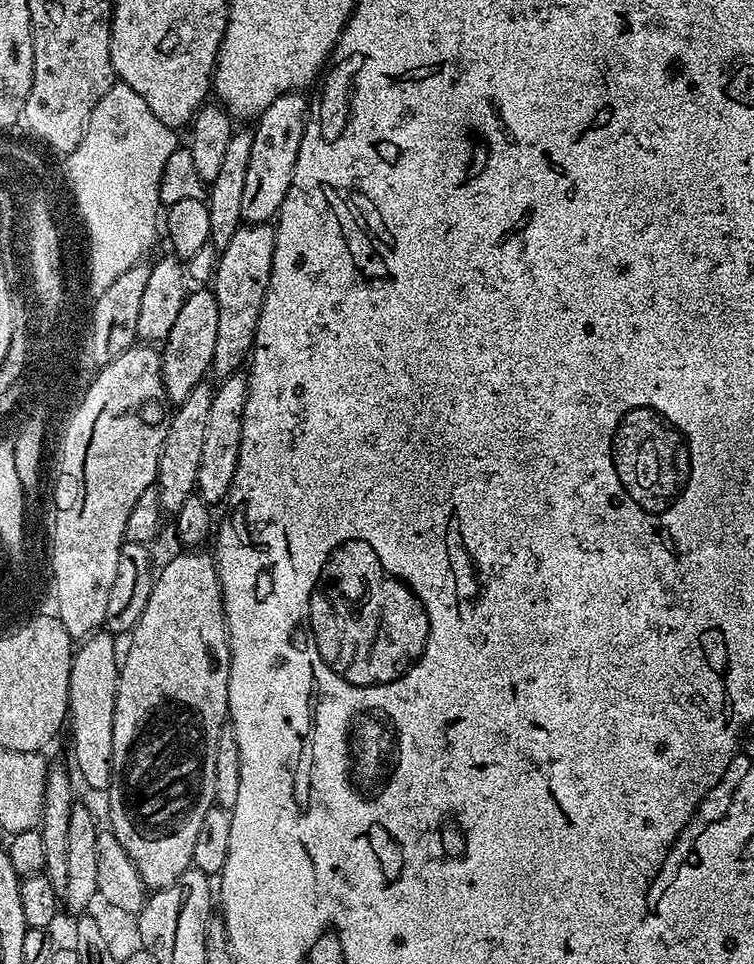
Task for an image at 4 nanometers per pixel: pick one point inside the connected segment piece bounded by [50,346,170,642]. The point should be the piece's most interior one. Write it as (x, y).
(113, 440)

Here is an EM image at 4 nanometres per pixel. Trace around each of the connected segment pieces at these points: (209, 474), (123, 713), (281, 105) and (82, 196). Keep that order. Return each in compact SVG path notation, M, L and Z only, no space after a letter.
M247 375L227 376L215 385L210 415L206 421L206 431L202 441L202 458L198 462L198 478L196 479L195 495L202 498L209 506L227 501L228 492L232 489L234 474L238 466L240 439L242 438L242 418L248 397Z
M180 550L173 560L164 564L161 572L155 573L149 601L142 610L141 617L130 632L132 641L128 644L128 653L123 653L120 660L120 677L114 702L114 750L112 751L112 777L106 793L108 799L107 827L122 844L122 849L129 856L145 889L165 888L192 867L194 858L194 841L198 838L198 829L202 826L202 818L206 818L206 810L216 804L214 794L214 757L218 750L218 738L228 720L228 675L230 674L230 650L228 649L228 628L224 625L224 603L220 593L220 579L216 573L216 561L211 551Z
M293 90L274 98L274 102L270 102L270 106L266 106L266 110L260 113L251 129L250 163L246 169L246 183L242 189L244 224L269 223L279 213L286 198L286 190L290 190L290 178L294 174L298 146L302 144L306 117L310 112L310 104L300 96L303 95Z
M116 82L100 99L98 106L94 106L82 142L78 142L74 151L67 153L68 184L72 187L76 208L84 219L84 228L88 231L88 284L93 293L104 292L118 274L126 274L126 270L141 263L144 255L151 250L162 216L162 170L166 168L166 158L170 158L178 146L176 136L173 129L154 118L154 110L142 102L142 94L134 94L130 86Z

